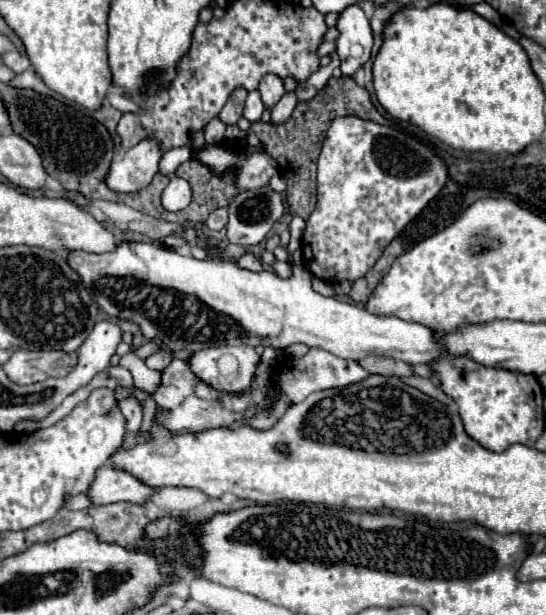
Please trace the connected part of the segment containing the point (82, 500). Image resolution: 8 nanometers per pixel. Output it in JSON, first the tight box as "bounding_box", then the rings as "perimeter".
{"bounding_box":[66,493,92,509],"perimeter":[[[86,493],[74,495],[74,497],[70,497],[70,499],[66,501],[66,507],[68,507],[68,509],[86,509],[86,507],[90,507],[90,505],[92,505],[92,499],[90,499]]]}

